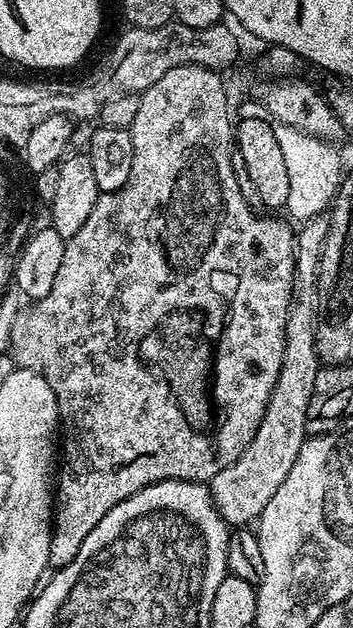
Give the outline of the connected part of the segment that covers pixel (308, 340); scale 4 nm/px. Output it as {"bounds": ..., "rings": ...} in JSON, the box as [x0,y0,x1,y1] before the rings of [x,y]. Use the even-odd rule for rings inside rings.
{"bounds":[208,215,329,528],"rings":[[[318,215],[303,223],[297,231],[294,267],[296,301],[290,311],[290,325],[286,328],[284,361],[276,388],[270,393],[268,408],[264,412],[262,423],[252,444],[248,444],[246,451],[236,461],[208,483],[210,496],[218,515],[234,528],[245,527],[261,518],[264,508],[268,508],[268,500],[276,496],[276,488],[284,484],[284,476],[292,472],[292,464],[296,464],[296,456],[308,437],[306,433],[308,400],[312,396],[312,388],[316,384],[316,376],[320,369],[320,359],[314,339],[318,261],[329,227],[329,217]]]}

